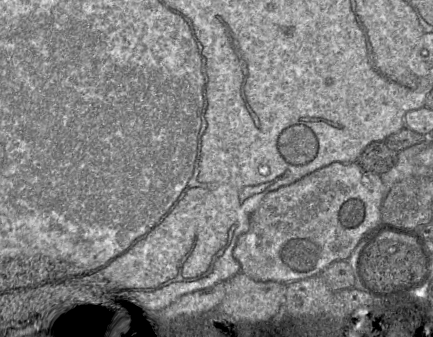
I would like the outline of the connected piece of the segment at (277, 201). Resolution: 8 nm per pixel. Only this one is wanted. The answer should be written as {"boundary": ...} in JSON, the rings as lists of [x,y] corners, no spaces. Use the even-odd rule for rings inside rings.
{"boundary":[[[334,162],[324,166],[301,179],[282,186],[274,191],[268,192],[260,201],[256,210],[251,214],[249,221],[249,229],[240,235],[233,249],[233,258],[239,263],[241,273],[247,275],[251,279],[260,282],[274,281],[283,284],[296,280],[305,279],[314,275],[319,275],[329,264],[334,261],[347,260],[351,252],[361,239],[379,222],[381,222],[381,203],[385,195],[385,187],[381,181],[380,175],[366,172],[357,162],[340,163]]]}

